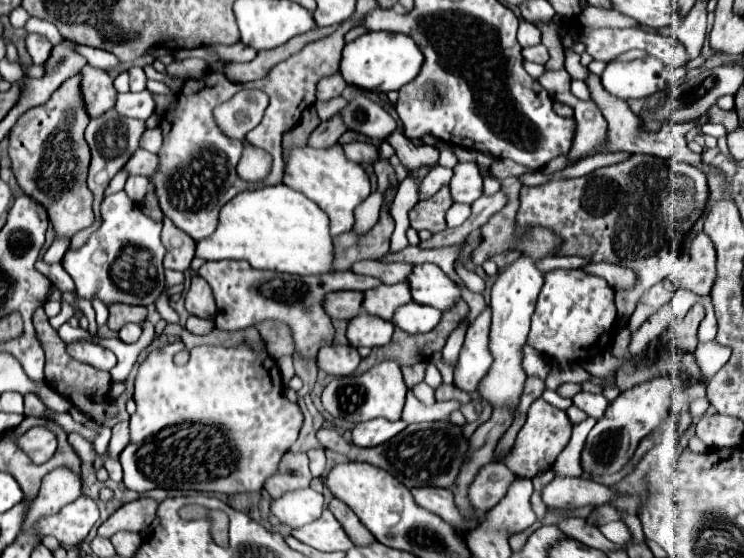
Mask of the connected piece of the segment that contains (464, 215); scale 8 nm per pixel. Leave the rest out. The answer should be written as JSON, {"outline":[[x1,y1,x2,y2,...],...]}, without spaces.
{"outline":[[453,203,451,209,447,211,447,227,459,227,459,225,463,225,469,217,471,217,471,207,469,207,469,205]]}

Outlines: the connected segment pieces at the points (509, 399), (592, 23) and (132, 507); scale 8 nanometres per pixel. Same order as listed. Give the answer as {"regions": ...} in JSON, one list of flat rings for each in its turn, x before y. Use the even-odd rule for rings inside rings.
{"regions":[[[521,255,519,259,515,259,509,267,505,267,493,289,491,289,491,311,493,311,493,319,491,319,491,333,489,333,489,349,493,355,493,365,487,371,487,375,481,379,477,391,493,405,493,407,503,407,503,405,511,405,513,413,517,415,517,403,519,403,519,395,523,391,523,383,525,383,525,371,521,369,521,347,527,339,529,333,529,323,531,323,531,315,535,311,535,303,537,297,543,289,545,283,545,273,537,267,537,259,531,255]],[[587,7,585,13,577,17,579,23,589,25,589,27,637,27,639,23,633,17,627,17,619,11,603,11,595,7]],[[137,499,131,503,125,503,119,511,115,511,101,527,99,535,101,537,111,537,121,529,135,529,135,531,145,531,151,521,155,519,157,503,153,499]]]}

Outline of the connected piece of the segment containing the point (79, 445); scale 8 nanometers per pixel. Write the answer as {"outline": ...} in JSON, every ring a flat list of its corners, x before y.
{"outline":[[71,433,69,443,75,447,75,451,77,451,77,455,79,455,79,459,83,463,87,463,87,461,93,463,95,461,95,449,93,449,93,445,89,441,85,441,79,433]]}

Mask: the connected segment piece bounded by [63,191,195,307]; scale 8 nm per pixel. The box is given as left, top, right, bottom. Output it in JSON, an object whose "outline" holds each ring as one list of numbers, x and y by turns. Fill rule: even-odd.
{"outline":[[125,191,107,195,103,199,101,217,103,225,87,239,87,243,79,249,69,249,63,257,63,267,73,277,79,297,89,301,99,299,105,305,127,303,147,307,157,301,165,287,163,265,165,269,175,271,189,269,195,255,195,241,187,233,177,229,169,217,163,217,161,233,161,223,147,217,139,209,139,205,127,197]]}

